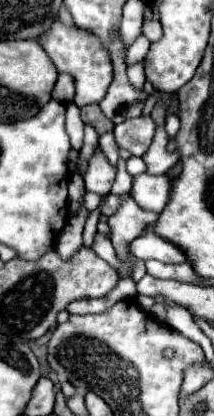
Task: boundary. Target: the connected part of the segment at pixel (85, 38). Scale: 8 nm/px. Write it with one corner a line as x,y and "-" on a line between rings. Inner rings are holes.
56,19
52,23
52,27
38,37
38,43
44,47
44,51
56,65
58,73
68,73
74,77
74,81
76,81
74,103
78,107
98,103
105,97
113,79
113,66
108,49
92,31
76,27
76,25
64,25
60,19

